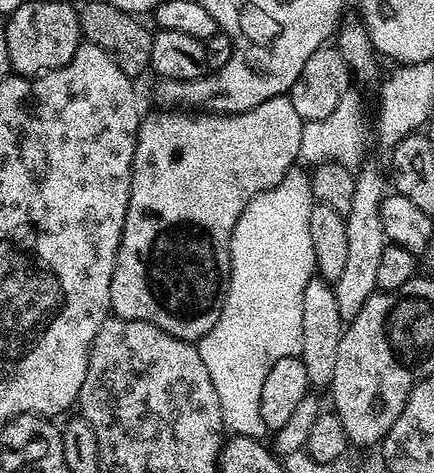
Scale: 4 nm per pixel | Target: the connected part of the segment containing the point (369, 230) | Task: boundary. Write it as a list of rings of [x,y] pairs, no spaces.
[[[372,171],[355,172],[354,201],[350,201],[350,209],[346,213],[346,238],[350,246],[343,269],[342,277],[334,284],[338,313],[345,321],[353,319],[366,305],[366,301],[377,290],[378,264],[386,246],[382,221],[380,220],[380,203],[386,194],[384,183]]]

